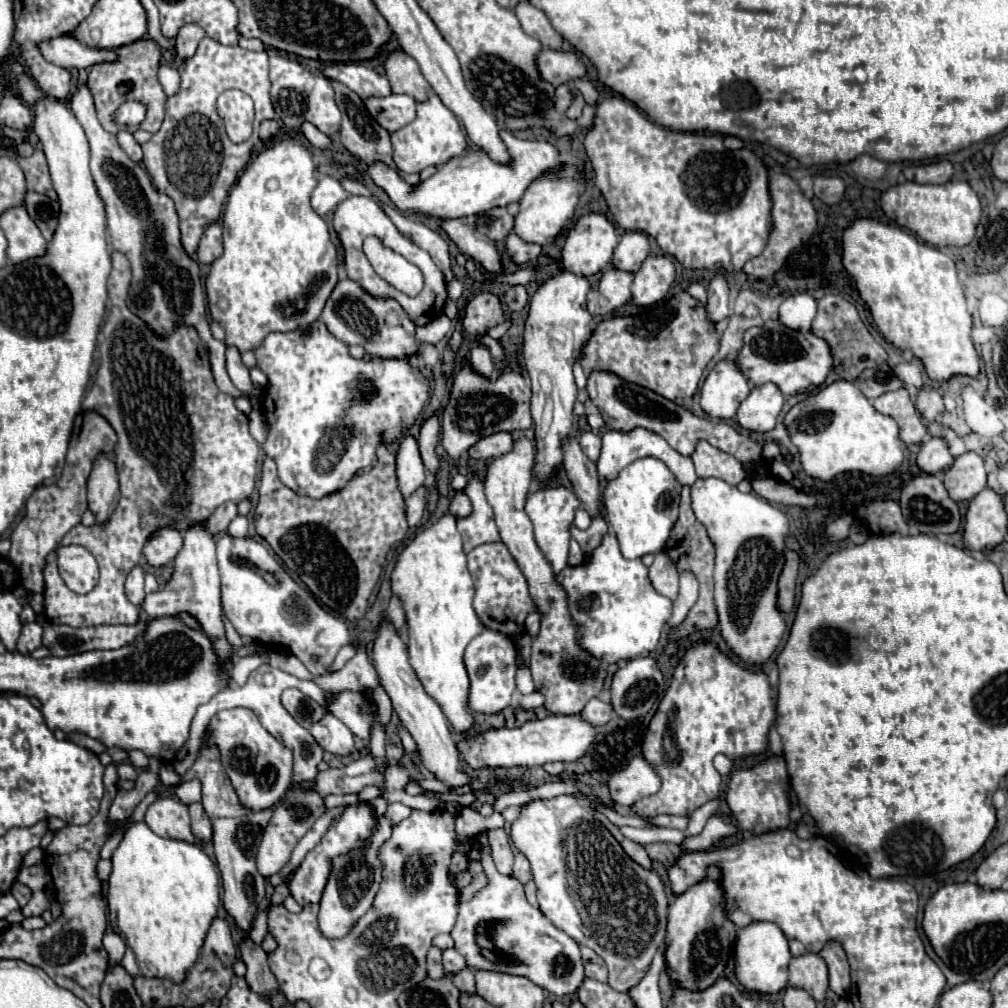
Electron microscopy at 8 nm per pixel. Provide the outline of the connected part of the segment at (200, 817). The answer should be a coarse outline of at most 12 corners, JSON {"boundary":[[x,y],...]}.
{"boundary":[[200,802],[190,804],[192,832],[202,842],[212,840],[212,824]]}

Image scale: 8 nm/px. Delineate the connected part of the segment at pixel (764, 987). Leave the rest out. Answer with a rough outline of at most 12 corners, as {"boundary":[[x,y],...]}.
{"boundary":[[772,922],[738,930],[734,974],[748,992],[788,982],[788,940]]}

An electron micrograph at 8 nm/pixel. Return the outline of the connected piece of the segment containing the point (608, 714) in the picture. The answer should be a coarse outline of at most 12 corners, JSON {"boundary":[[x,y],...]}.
{"boundary":[[594,698],[580,716],[592,726],[612,718],[612,706]]}

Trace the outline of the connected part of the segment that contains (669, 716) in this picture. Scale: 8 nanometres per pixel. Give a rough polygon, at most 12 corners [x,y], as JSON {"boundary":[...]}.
{"boundary":[[694,644],[642,742],[662,786],[638,816],[720,792],[718,752],[766,750],[766,674]]}

